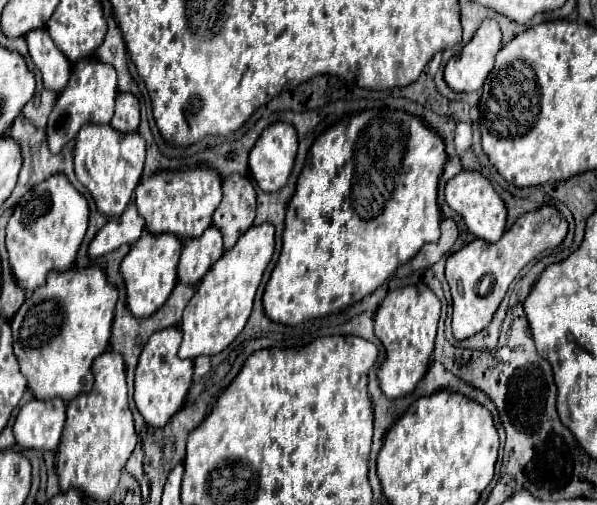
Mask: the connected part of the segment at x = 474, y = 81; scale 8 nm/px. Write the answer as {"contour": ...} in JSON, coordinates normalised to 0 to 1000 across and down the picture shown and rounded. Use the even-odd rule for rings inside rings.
{"contour":[[[812,38],[792,77],[745,129],[742,152],[749,168],[765,184],[799,180],[826,137],[836,97],[839,57],[829,38]]]}

